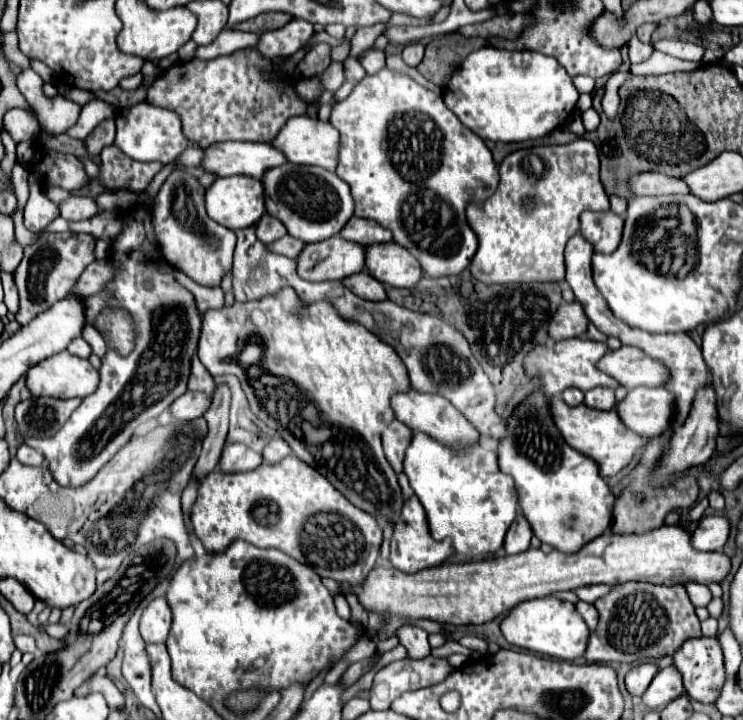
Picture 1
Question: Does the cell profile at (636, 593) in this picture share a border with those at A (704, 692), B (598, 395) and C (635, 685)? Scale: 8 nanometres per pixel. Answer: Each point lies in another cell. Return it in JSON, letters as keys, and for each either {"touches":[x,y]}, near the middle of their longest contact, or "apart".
{"A":{"touches":[685,641]},"B":"apart","C":{"touches":[642,661]}}

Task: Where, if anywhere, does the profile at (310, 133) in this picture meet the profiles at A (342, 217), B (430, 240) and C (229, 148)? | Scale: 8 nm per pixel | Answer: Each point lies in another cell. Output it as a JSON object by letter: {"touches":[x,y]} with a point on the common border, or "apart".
{"A":{"touches":[312,165]},"B":{"touches":[341,143]},"C":{"touches":[280,150]}}

